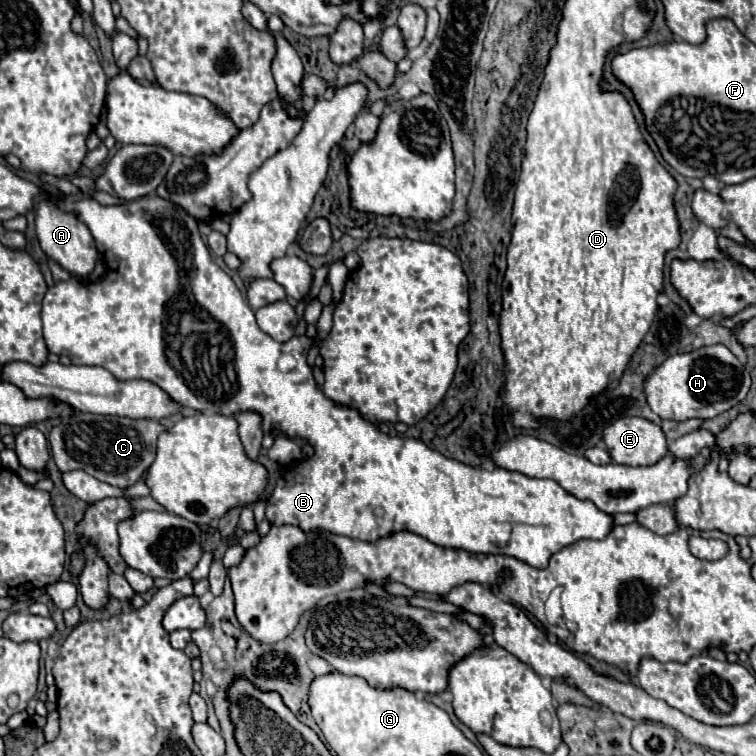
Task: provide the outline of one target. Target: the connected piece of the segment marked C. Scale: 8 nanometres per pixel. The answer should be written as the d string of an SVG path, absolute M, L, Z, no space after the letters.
M78 413L66 421L58 421L50 431L50 449L60 471L82 469L102 483L116 487L130 487L138 483L142 473L152 465L156 455L156 437L164 431L152 419L128 419L112 415Z

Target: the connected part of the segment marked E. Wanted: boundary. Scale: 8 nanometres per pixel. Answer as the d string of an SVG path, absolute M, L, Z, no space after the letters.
M622 417L610 423L602 435L614 463L652 465L668 453L662 429L642 417Z

